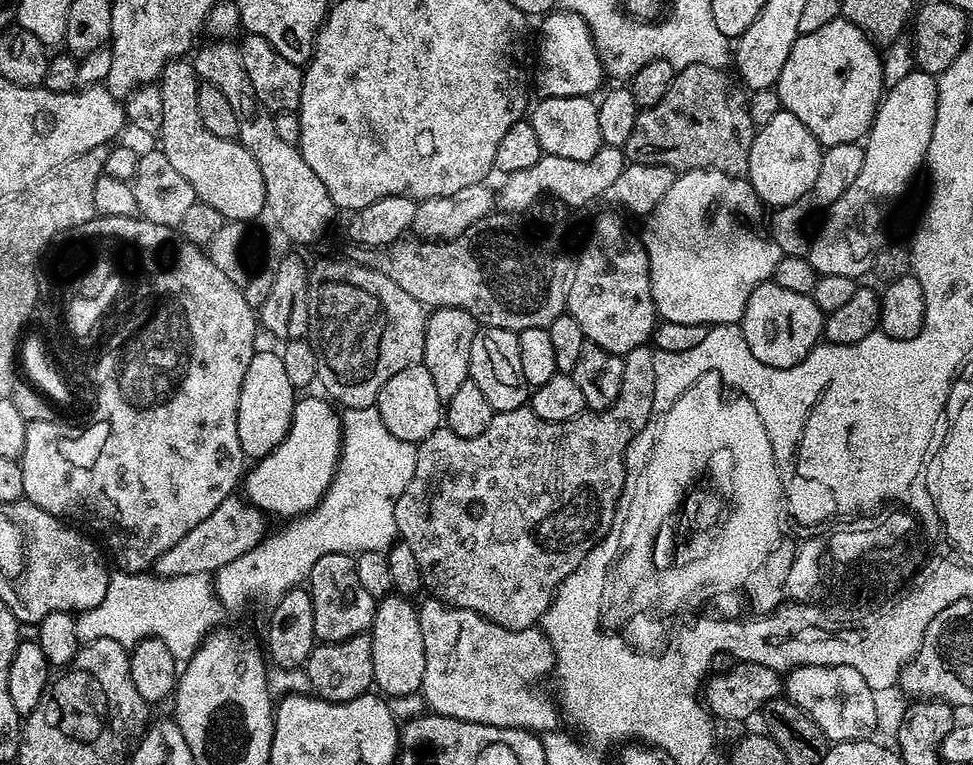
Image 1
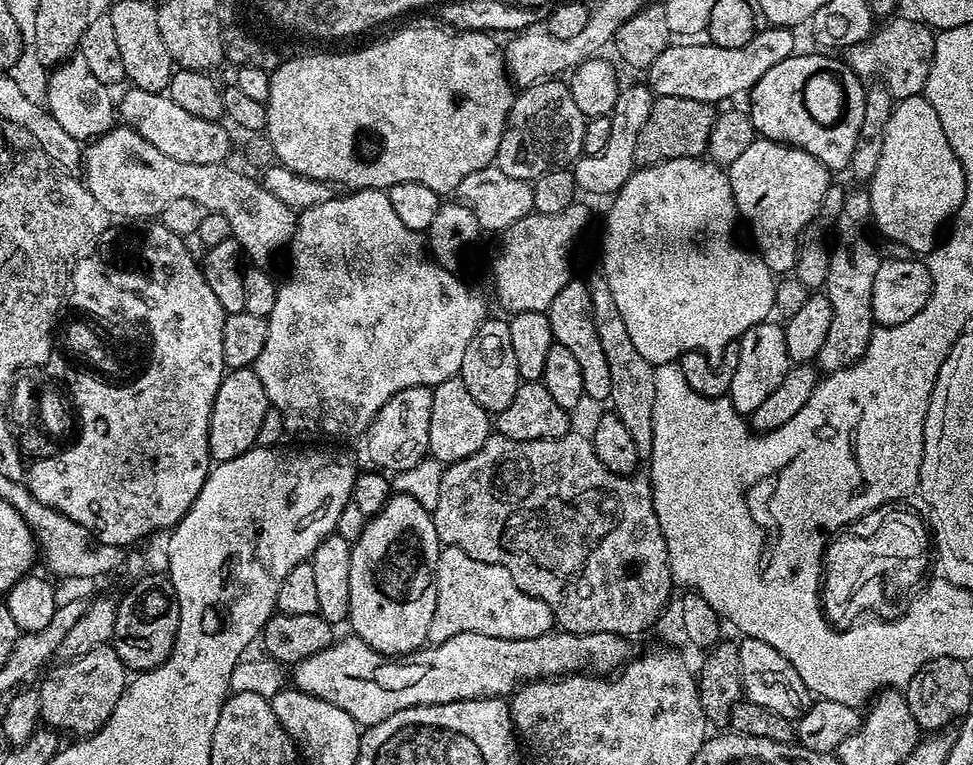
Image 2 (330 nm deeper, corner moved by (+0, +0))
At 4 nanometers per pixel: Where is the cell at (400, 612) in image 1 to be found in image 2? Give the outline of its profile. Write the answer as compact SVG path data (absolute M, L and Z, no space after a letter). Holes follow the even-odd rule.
M394 494L378 515L369 519L362 538L354 541L350 554L350 610L347 623L358 639L389 658L401 658L428 644L430 618L436 605L436 567L442 545L432 512L414 496Z

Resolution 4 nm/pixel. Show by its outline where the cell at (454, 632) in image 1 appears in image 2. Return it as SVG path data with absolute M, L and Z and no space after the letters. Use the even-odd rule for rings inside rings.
M447 546L440 549L440 561L436 567L436 605L434 618L430 618L428 644L440 644L462 631L473 631L475 634L492 635L494 638L538 638L542 634L553 631L556 615L546 606L544 600L534 598L523 592L514 582L510 570L506 566L498 566L490 562L478 562L478 558L470 558L457 548Z

